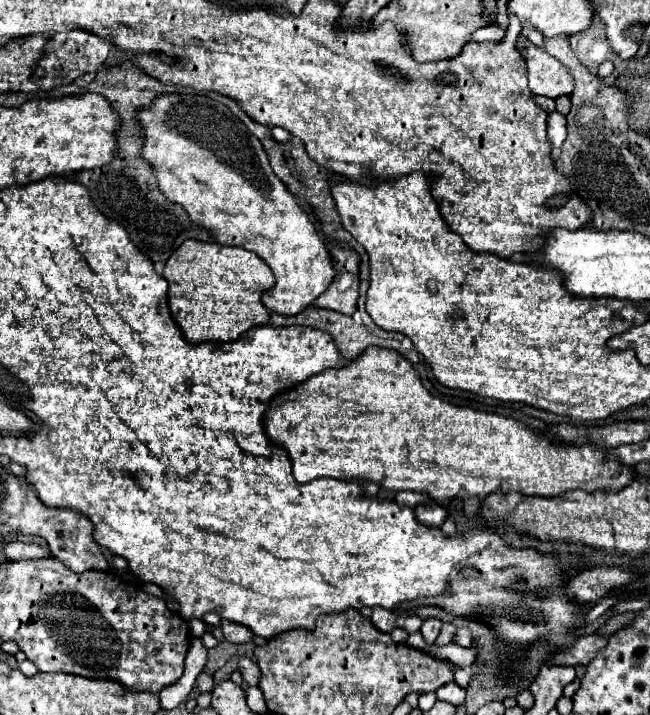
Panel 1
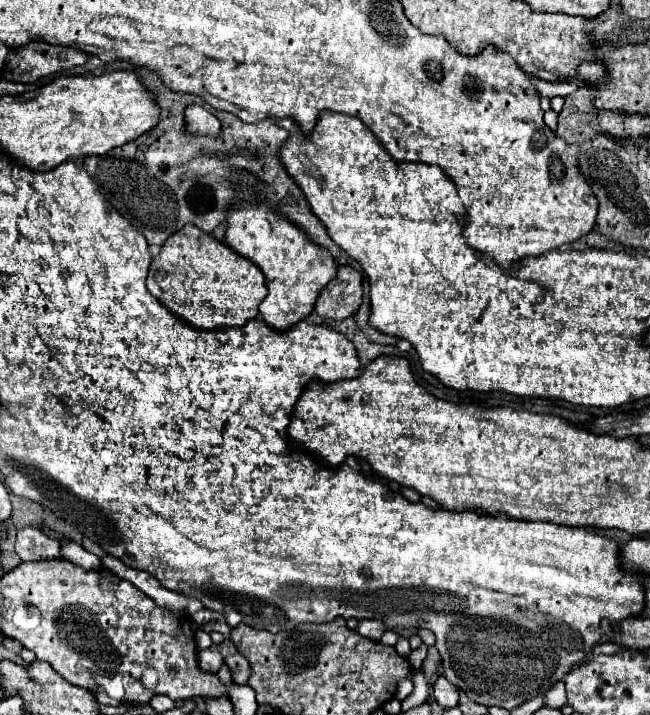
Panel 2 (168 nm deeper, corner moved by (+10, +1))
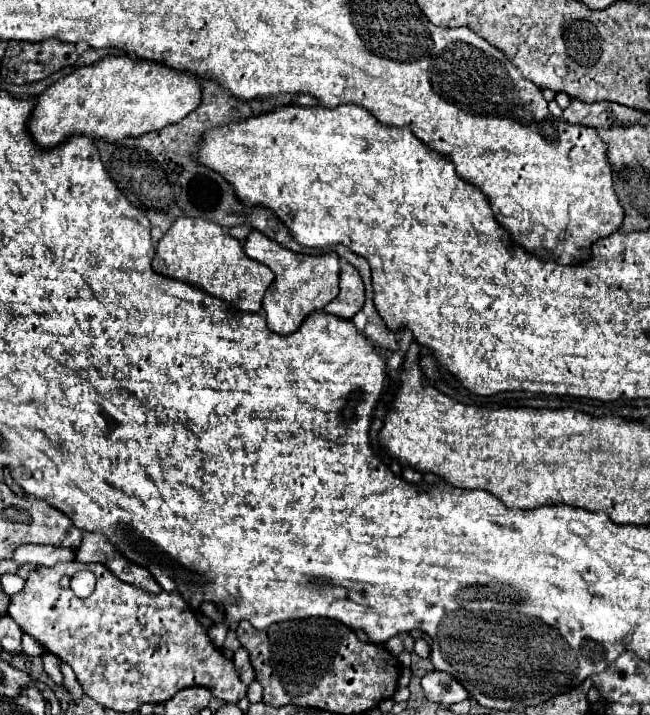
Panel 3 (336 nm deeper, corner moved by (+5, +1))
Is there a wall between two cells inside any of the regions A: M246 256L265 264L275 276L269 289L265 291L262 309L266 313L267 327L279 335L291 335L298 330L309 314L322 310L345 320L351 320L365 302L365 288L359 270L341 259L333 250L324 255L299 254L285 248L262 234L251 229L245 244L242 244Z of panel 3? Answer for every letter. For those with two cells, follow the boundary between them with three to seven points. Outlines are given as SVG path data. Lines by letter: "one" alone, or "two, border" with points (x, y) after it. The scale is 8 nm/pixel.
A: two, border (341, 263), (337, 293), (322, 308)

